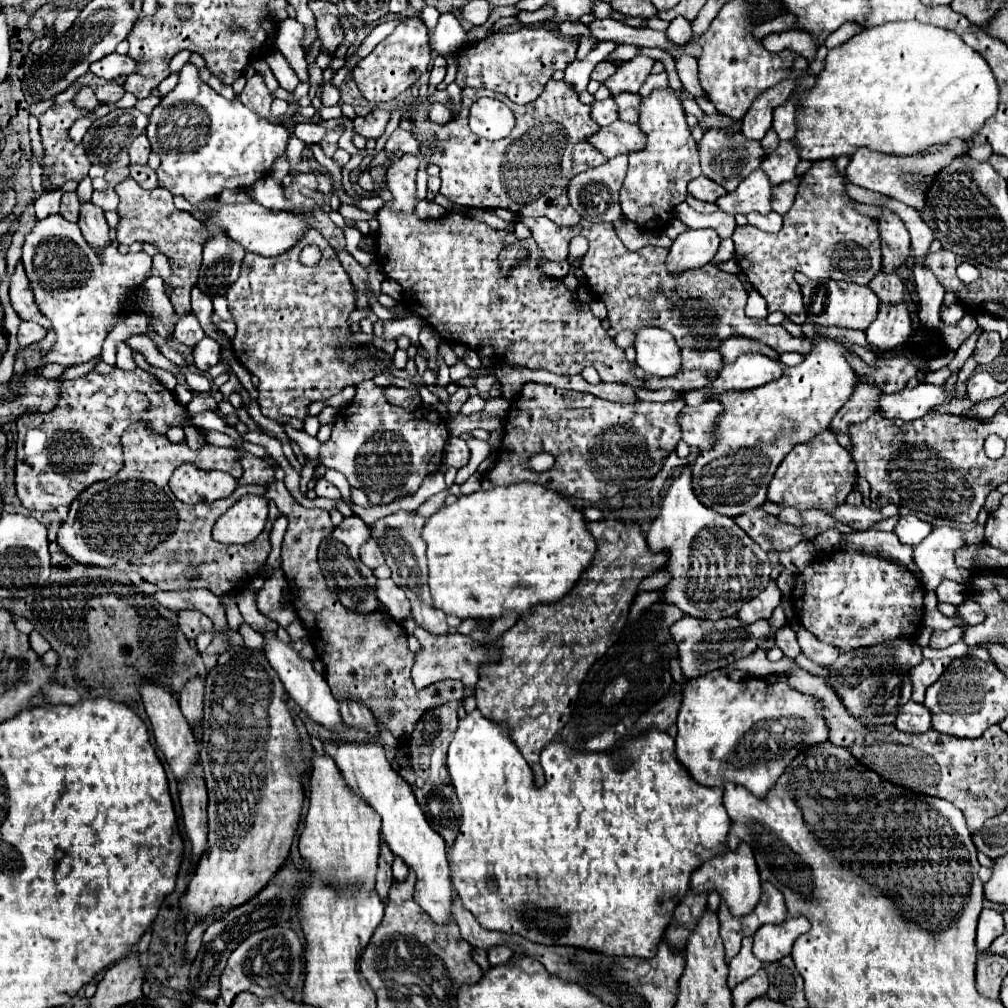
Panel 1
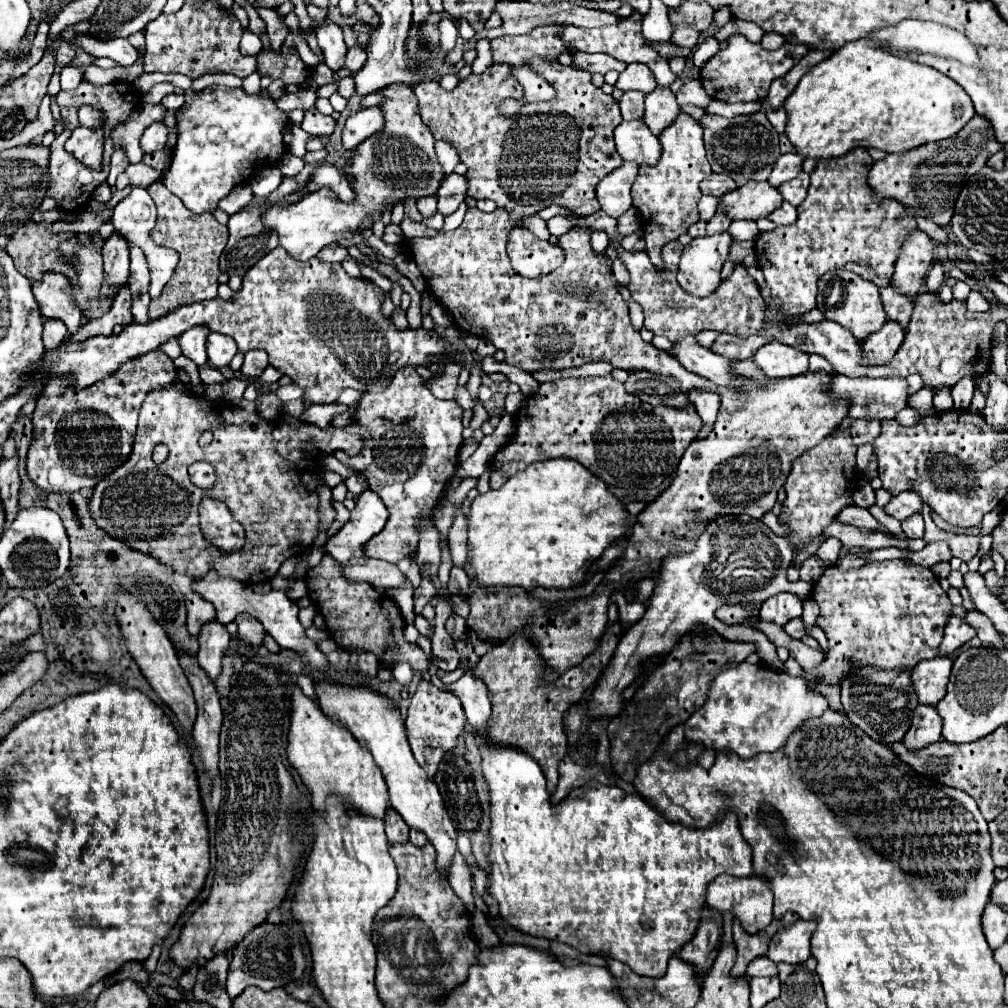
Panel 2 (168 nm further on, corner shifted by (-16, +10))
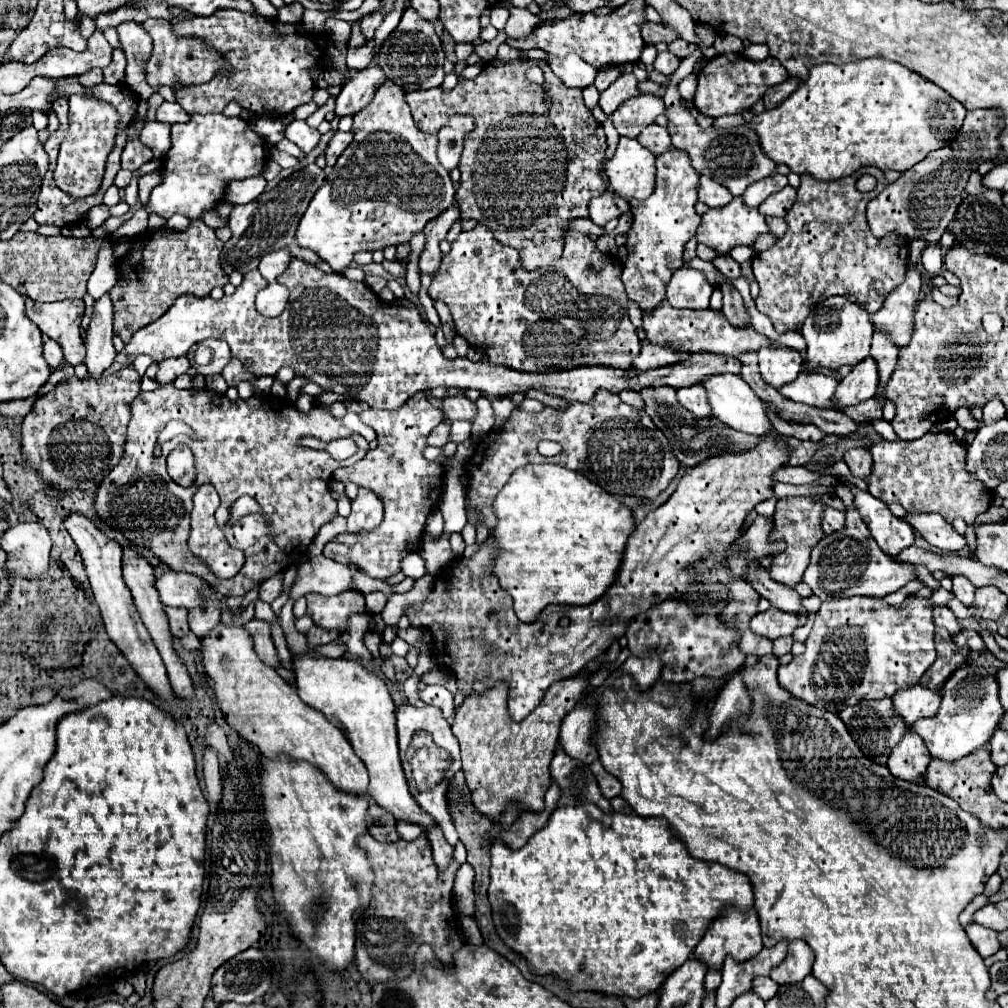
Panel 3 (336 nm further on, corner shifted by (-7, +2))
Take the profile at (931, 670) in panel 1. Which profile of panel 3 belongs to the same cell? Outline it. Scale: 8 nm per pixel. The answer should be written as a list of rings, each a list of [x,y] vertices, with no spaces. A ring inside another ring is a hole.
[[[921,683],[909,687],[909,689],[899,689],[893,695],[893,705],[895,711],[905,719],[907,725],[923,719],[923,717],[931,717],[937,713],[941,703],[941,693],[935,689],[929,689]]]

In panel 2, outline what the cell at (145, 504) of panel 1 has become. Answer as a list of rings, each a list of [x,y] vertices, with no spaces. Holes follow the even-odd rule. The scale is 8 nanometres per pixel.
[[[172,383],[172,387],[152,389],[146,395],[140,407],[140,421],[132,453],[122,467],[118,467],[114,473],[110,473],[104,481],[96,485],[94,495],[90,499],[90,513],[98,527],[102,527],[108,535],[128,543],[136,551],[144,551],[146,555],[156,557],[164,565],[172,567],[176,573],[198,579],[204,577],[208,569],[214,569],[218,571],[218,575],[238,579],[246,585],[270,581],[288,557],[302,555],[306,549],[310,549],[320,531],[320,463],[318,457],[308,457],[306,449],[314,447],[318,455],[332,455],[336,449],[342,449],[342,445],[354,445],[354,455],[358,455],[364,447],[360,435],[350,435],[340,427],[330,425],[326,429],[320,429],[286,413],[280,413],[276,419],[264,419],[260,417],[260,413],[248,413],[242,407],[232,407],[232,403],[228,403],[224,397],[208,399],[204,395],[198,395],[196,399],[188,389],[180,389],[178,383]],[[206,429],[214,433],[214,441],[210,443],[210,447],[202,449],[198,447],[198,437]],[[158,443],[164,443],[170,449],[168,459],[160,465],[152,461],[152,449]],[[196,461],[206,461],[214,467],[216,483],[212,485],[212,489],[200,489],[190,481],[188,467]],[[204,495],[222,499],[234,519],[244,527],[246,547],[242,551],[224,555],[206,543],[198,525],[198,505]],[[254,537],[258,539],[258,545],[252,543]]]

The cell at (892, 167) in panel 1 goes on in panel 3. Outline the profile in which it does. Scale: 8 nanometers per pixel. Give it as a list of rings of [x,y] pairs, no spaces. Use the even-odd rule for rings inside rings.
[[[969,111],[957,137],[943,149],[931,151],[923,161],[905,171],[897,181],[889,183],[875,199],[867,205],[867,221],[875,237],[883,237],[891,231],[907,239],[925,239],[937,243],[949,221],[955,217],[957,205],[963,199],[963,191],[971,171],[983,161],[997,159],[999,141],[997,135],[1003,129],[1003,121],[995,111]]]

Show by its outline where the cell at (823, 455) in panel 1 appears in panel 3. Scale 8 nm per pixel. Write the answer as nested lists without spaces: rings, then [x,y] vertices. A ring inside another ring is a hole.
[[[815,495],[785,497],[785,499],[777,501],[777,509],[775,509],[775,515],[773,515],[773,529],[771,529],[771,535],[769,535],[769,543],[773,545],[773,543],[783,541],[785,549],[775,553],[775,555],[771,555],[771,559],[773,559],[773,563],[769,567],[771,579],[775,579],[779,583],[787,583],[789,587],[795,587],[801,581],[803,571],[809,565],[811,549],[823,537],[823,529],[821,529],[823,509],[825,509],[825,503],[817,501]]]

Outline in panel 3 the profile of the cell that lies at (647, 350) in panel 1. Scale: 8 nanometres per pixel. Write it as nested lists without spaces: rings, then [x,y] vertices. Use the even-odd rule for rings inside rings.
[[[717,373],[717,375],[707,375],[701,385],[707,389],[707,397],[709,397],[709,405],[711,405],[711,415],[715,419],[719,419],[721,423],[749,433],[749,435],[763,435],[771,429],[771,423],[765,415],[765,407],[763,401],[751,391],[751,387],[741,379],[741,375],[733,375],[733,373]]]

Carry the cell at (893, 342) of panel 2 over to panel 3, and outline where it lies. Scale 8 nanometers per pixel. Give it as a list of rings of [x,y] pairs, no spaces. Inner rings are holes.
[[[865,357],[851,369],[851,373],[845,379],[841,379],[835,399],[839,399],[839,403],[843,403],[843,407],[855,405],[855,403],[861,403],[863,399],[869,399],[871,395],[875,395],[877,387],[879,387],[877,363],[873,357]]]

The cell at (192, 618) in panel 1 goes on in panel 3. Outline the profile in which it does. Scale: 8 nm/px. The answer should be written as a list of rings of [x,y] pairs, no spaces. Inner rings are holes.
[[[165,607],[167,615],[169,615],[169,625],[171,625],[171,633],[173,637],[183,637],[189,633],[189,621],[187,621],[187,609],[179,609],[179,607]]]

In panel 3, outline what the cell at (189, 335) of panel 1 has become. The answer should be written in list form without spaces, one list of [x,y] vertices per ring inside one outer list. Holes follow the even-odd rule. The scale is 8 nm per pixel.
[[[183,355],[183,357],[173,357],[173,359],[163,359],[163,361],[159,363],[157,381],[159,381],[161,385],[173,383],[179,375],[187,373],[189,367],[191,367],[191,363],[189,363],[189,359],[187,359],[185,355]]]

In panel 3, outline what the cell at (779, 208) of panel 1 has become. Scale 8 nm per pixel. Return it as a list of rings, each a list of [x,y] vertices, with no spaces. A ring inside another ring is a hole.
[[[787,185],[785,189],[781,189],[781,191],[769,195],[769,197],[763,201],[763,205],[759,205],[759,211],[761,211],[763,215],[785,217],[787,211],[791,209],[791,205],[795,203],[795,199],[797,199],[797,189],[791,187],[791,185]]]

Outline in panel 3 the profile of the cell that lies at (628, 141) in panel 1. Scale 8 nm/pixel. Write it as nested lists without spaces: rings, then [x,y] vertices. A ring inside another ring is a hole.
[[[621,137],[615,155],[605,163],[613,191],[629,199],[647,199],[655,187],[655,155],[637,139]]]

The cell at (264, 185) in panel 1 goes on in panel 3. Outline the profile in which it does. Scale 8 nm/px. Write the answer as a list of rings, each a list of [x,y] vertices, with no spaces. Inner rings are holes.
[[[263,175],[235,181],[235,183],[231,183],[231,187],[227,187],[225,201],[235,203],[235,205],[239,205],[239,203],[241,203],[241,205],[243,205],[243,203],[249,203],[249,201],[257,199],[257,197],[263,193],[265,183],[267,183],[267,181],[265,181]]]

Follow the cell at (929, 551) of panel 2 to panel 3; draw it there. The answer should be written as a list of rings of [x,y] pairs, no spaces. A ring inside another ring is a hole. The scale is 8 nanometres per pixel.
[[[855,505],[847,511],[845,529],[839,535],[825,535],[811,553],[811,563],[803,575],[803,581],[811,587],[813,595],[821,601],[827,601],[835,595],[871,595],[885,597],[889,593],[899,591],[909,581],[915,579],[915,565],[889,559],[875,539],[869,535],[867,525],[863,523]]]

